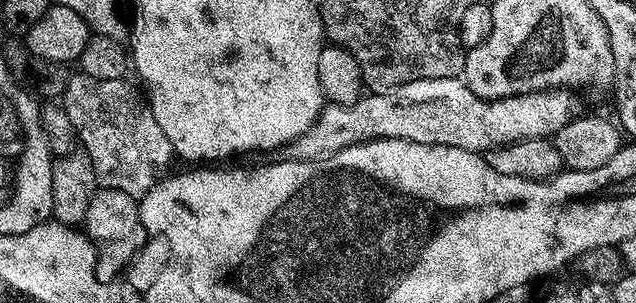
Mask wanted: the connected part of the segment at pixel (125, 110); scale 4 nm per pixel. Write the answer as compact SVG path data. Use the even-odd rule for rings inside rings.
M72 74L67 89L62 94L61 107L65 114L69 114L69 122L73 122L82 151L91 159L91 169L95 171L98 187L121 190L130 196L142 198L154 184L172 171L173 153L169 138L165 138L161 126L157 126L157 118L153 118L153 110L144 93L127 83L126 79L98 80L82 74Z

